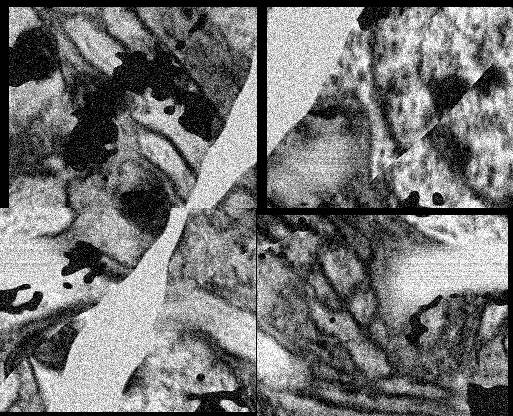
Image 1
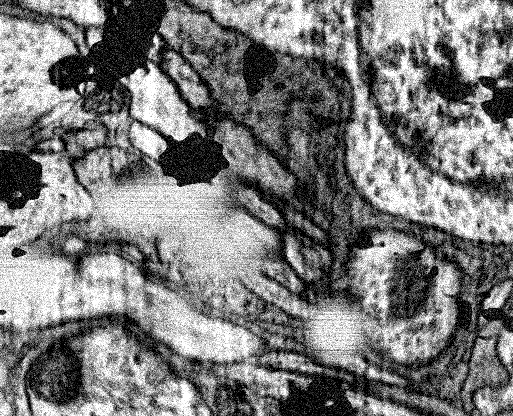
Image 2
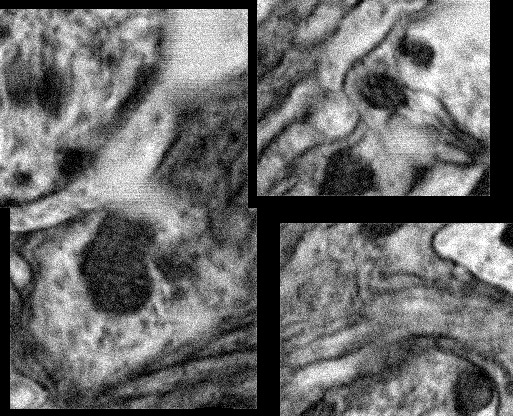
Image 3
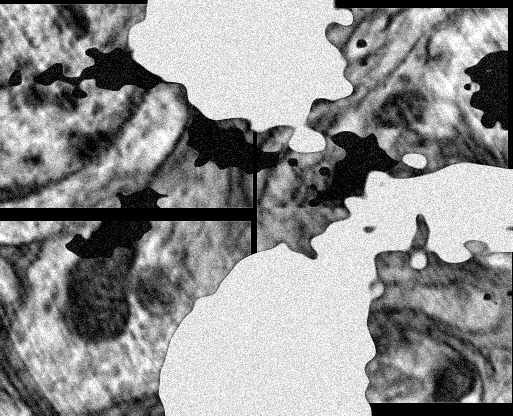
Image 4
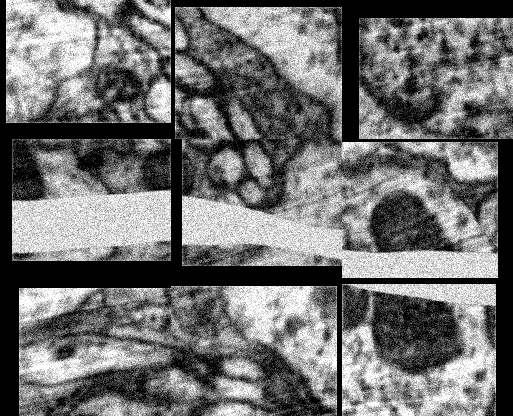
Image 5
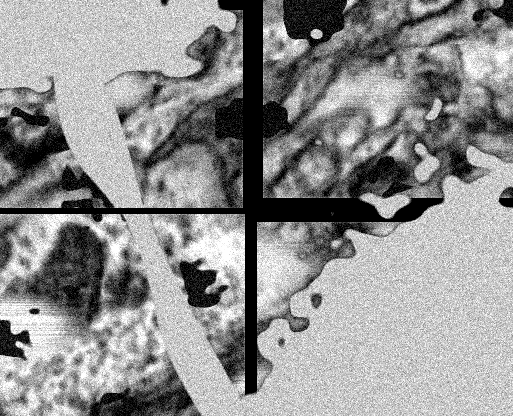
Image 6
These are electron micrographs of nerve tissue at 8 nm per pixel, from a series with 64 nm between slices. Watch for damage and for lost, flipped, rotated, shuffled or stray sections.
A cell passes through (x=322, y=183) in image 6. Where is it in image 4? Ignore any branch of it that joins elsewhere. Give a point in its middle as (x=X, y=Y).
(x=285, y=186)

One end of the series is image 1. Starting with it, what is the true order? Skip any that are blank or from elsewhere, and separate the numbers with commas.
1, 2, 3, 4, 5, 6

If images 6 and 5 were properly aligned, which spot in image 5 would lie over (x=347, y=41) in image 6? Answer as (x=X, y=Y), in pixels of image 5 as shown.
(x=235, y=68)

